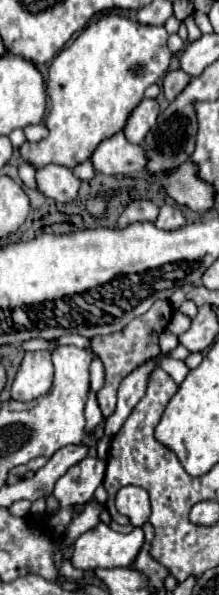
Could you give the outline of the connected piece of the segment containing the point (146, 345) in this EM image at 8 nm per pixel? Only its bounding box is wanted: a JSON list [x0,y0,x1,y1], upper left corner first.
[92,300,174,418]

